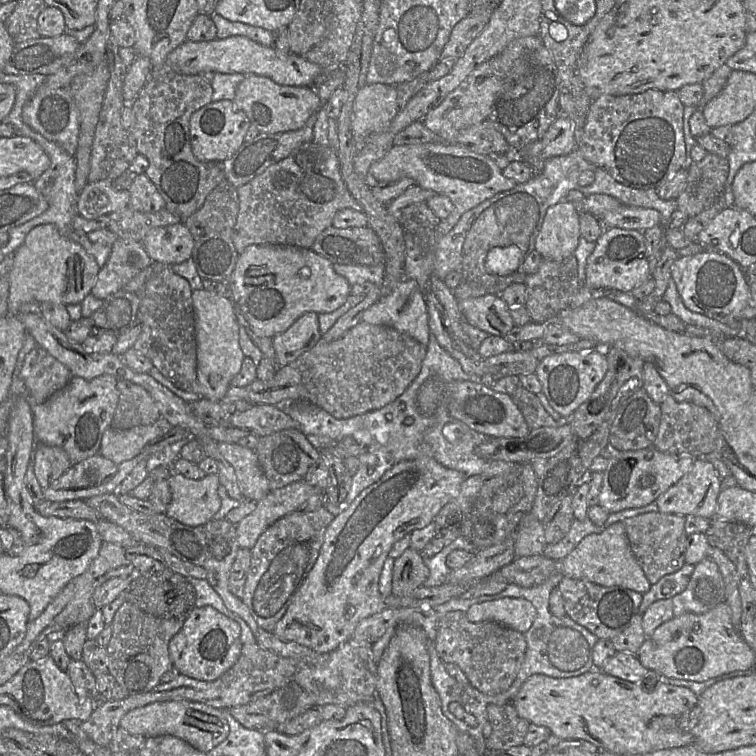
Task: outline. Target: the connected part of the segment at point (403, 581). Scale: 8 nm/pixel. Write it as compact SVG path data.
M409 547L395 559L392 578L392 594L403 597L423 586L429 577L429 569L420 552Z

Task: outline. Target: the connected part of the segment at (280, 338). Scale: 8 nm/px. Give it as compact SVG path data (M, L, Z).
M308 312L299 317L285 332L273 337L276 360L286 366L312 349L322 338L318 314Z

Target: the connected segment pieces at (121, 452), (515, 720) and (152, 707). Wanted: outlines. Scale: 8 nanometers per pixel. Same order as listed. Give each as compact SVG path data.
M157 424L127 430L108 427L102 434L98 454L114 463L122 463L133 459L162 434L163 431Z
M490 704L486 712L492 728L491 735L485 739L486 751L507 751L523 745L530 723L518 715L512 704Z
M187 700L153 702L135 708L122 717L120 727L133 735L175 736L204 753L219 745L229 734L229 725L222 710Z

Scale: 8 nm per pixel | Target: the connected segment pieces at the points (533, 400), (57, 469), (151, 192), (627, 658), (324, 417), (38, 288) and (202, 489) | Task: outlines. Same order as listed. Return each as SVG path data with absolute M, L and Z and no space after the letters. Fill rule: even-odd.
M519 386L511 395L513 402L519 408L530 430L541 427L559 427L570 424L572 414L568 417L561 417L555 421L542 407L535 394Z
M40 443L35 444L32 462L42 489L61 477L73 463L63 449Z
M145 173L134 177L128 192L130 198L128 206L133 210L152 213L166 208L164 199Z
M616 652L599 670L613 677L639 684L646 690L653 690L660 685L661 674L648 670L640 663L637 655L627 652Z
M430 329L429 333L427 354L419 375L397 399L379 410L347 419L337 419L308 400L282 400L275 405L300 423L299 430L305 436L327 436L335 441L352 437L359 444L360 465L351 476L351 486L344 500L348 505L365 488L377 482L392 466L401 461L433 458L443 466L461 472L466 478L480 475L490 462L474 453L475 448L490 437L452 418L448 411L448 384L469 380L469 377L459 362L439 345Z
M54 224L39 225L14 251L7 314L18 315L21 305L28 302L52 302L65 306L81 304L94 286L99 269L94 258L80 244L61 236Z
M173 473L169 480L171 501L165 515L188 526L203 526L213 519L221 507L217 474L199 480Z

